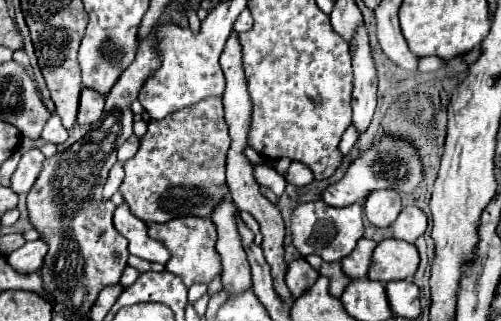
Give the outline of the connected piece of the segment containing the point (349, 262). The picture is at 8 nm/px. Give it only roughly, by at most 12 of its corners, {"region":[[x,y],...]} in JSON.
{"region":[[362,238],[342,260],[350,278],[366,278],[374,240]]}

